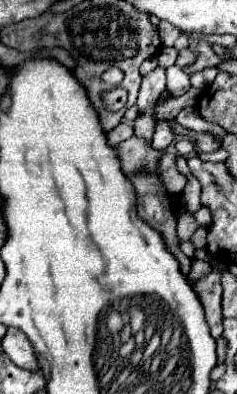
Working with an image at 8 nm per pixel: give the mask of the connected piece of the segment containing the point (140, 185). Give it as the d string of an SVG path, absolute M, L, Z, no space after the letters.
M146 173L132 175L130 179L132 179L136 195L138 195L138 215L162 233L166 247L180 263L180 271L184 275L188 275L192 261L180 249L180 241L176 237L176 215L172 213L170 199L168 199L164 187L160 185L160 181L154 175L146 175Z

